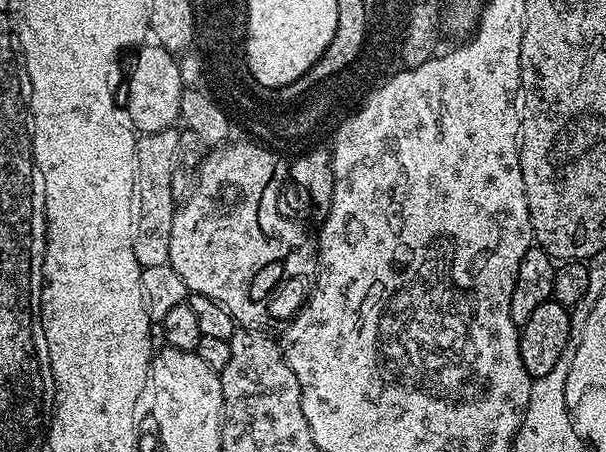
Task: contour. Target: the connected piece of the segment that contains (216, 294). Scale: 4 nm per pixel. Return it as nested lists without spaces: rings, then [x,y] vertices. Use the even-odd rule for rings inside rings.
[[[258,141],[250,143],[227,142],[219,145],[209,152],[201,161],[198,169],[198,176],[194,188],[181,200],[180,206],[174,212],[172,221],[172,237],[170,238],[170,267],[180,273],[180,281],[184,281],[187,292],[203,295],[209,299],[215,299],[231,317],[235,324],[242,329],[266,329],[269,323],[285,324],[294,318],[301,311],[302,307],[298,299],[302,299],[302,291],[309,291],[306,287],[306,267],[302,267],[302,259],[298,259],[298,251],[294,251],[294,231],[290,231],[289,218],[282,216],[282,211],[278,208],[278,190],[282,187],[282,179],[287,178],[288,163],[277,155],[276,150],[263,145]]]

